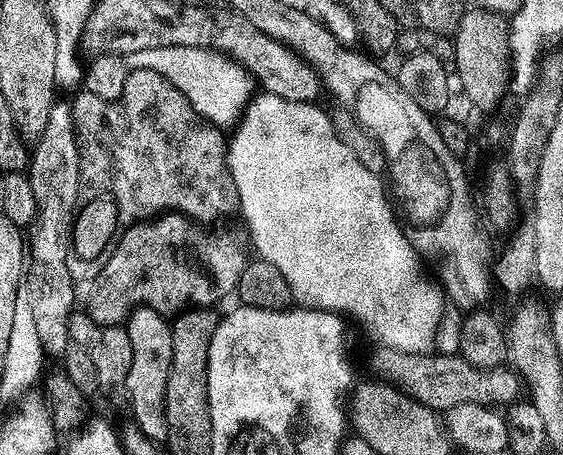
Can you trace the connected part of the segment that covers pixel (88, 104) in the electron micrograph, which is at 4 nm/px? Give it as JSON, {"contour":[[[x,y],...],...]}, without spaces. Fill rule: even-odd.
{"contour":[[[139,65],[136,71],[135,68],[128,70],[125,89],[121,93],[121,97],[113,101],[105,101],[85,89],[80,90],[79,93],[80,95],[75,100],[71,99],[69,103],[71,106],[72,121],[75,123],[75,133],[78,136],[80,167],[78,208],[74,215],[74,226],[71,229],[71,244],[67,253],[69,273],[75,281],[96,279],[101,273],[103,266],[109,261],[109,257],[113,257],[115,246],[119,244],[119,238],[129,228],[135,226],[136,223],[142,223],[164,213],[175,212],[187,216],[192,221],[200,219],[203,223],[211,223],[214,219],[221,218],[222,215],[236,214],[239,206],[239,194],[235,188],[235,179],[231,175],[229,143],[225,138],[224,132],[199,113],[189,101],[189,97],[185,97],[181,93],[181,89],[177,89],[169,81],[165,81],[165,77],[161,77],[161,73],[157,73],[145,65]]]}

